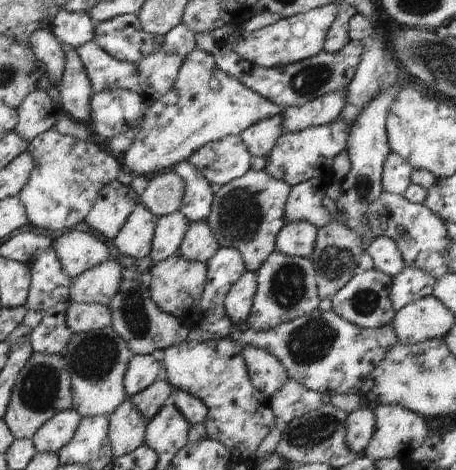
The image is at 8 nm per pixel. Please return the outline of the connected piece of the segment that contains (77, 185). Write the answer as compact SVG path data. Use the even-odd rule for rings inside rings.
M142 119L135 128L109 140L107 147L111 152L93 143L91 136L79 139L63 135L55 129L47 130L32 139L27 152L34 159L34 168L29 181L17 195L26 209L28 222L39 229L47 229L56 236L64 229L71 229L81 221L86 221L99 192L108 183L117 180L117 176L124 169L121 155L134 142L141 122Z

